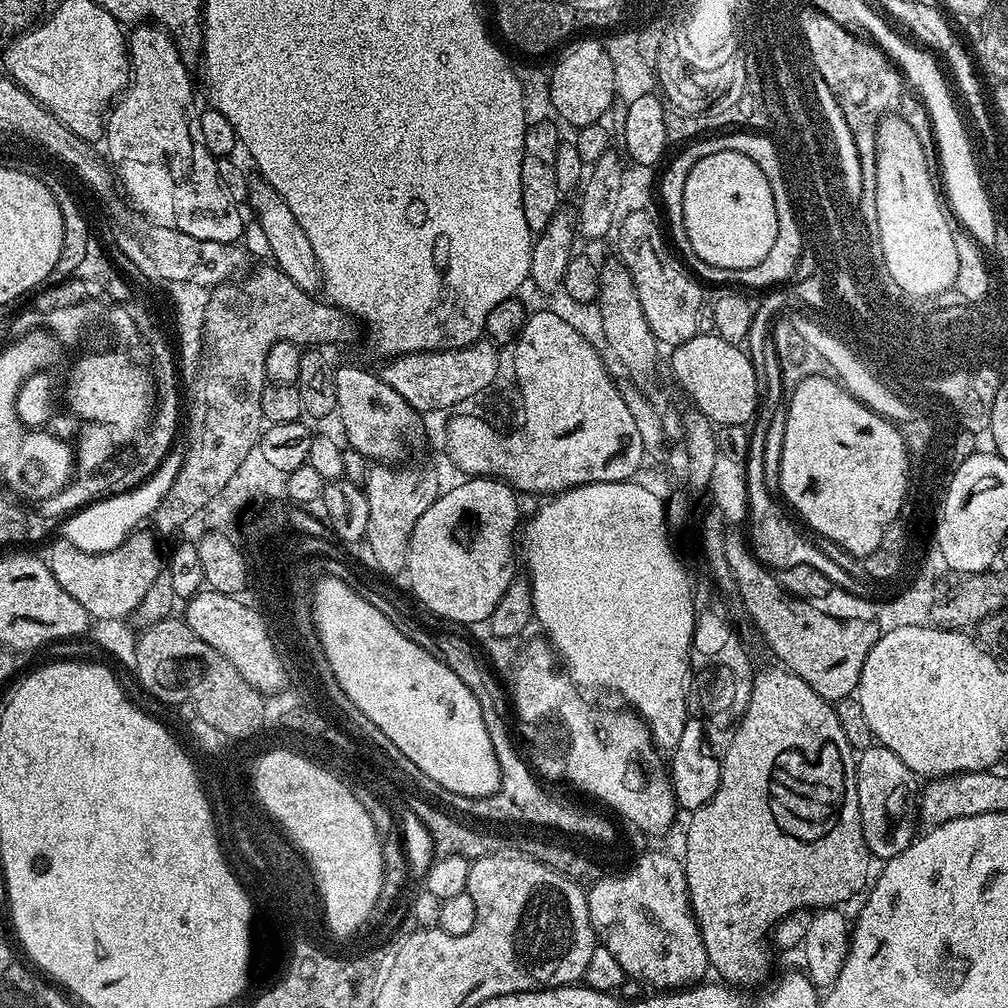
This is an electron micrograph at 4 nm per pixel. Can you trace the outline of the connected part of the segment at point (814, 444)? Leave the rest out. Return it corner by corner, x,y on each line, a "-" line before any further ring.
821,374
806,378
795,389
790,392
790,401
787,403
788,410
788,432
785,441
782,442
781,450
781,476
778,485
778,492
781,497
792,503
792,508
817,532
820,536
825,536
832,544
837,544
840,548
845,548
852,556
860,556
867,558
875,553
879,548
879,544
884,539
884,532
890,527
892,517
896,513
900,504
901,495
907,490
907,483
904,480
904,462
908,458
907,446
904,443
900,429
897,428
891,420
887,420
885,416
880,416
876,412
870,411
866,404
858,402
854,399
840,383
838,383
831,375

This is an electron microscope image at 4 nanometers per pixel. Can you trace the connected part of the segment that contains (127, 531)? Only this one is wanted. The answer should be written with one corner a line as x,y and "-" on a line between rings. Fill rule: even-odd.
180,448
168,452
159,464
158,470
148,475
143,483
124,493
99,499
69,515
61,523
63,524
61,537
80,550
86,550
87,553
112,552
141,525
138,523
147,517
149,519
155,513
158,503
166,496
170,486
174,484
177,471
180,469
180,458

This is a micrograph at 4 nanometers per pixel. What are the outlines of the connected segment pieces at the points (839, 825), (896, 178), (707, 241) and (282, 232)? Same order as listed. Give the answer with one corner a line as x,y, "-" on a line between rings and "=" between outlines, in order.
775,666
776,668
764,668
755,673
752,677
752,693
750,694
750,702
744,711
744,717
740,719
739,724
735,725
734,731
731,733
732,741
728,744
728,749
722,752
722,759
720,762
720,785
714,794
714,798
710,798
710,802
706,806
702,806
697,812
691,813
688,819
688,833
684,836
684,856
682,855
682,863
684,865
684,873
686,874
686,882
688,883
688,900
692,903
692,915
696,918
696,925
700,927
700,933
704,939
706,946
706,954
708,955
708,962
713,973
717,972
719,979
729,986
735,986
740,990
749,990
755,984
763,985
764,979
768,976
768,948
770,949
769,933
776,927
776,923
782,918
786,918
786,914
791,912
802,912
805,910
821,910
826,908
835,908
837,906
844,906
849,903
852,896
861,895
869,887
870,875
868,871
872,868
874,857
868,851
866,846
866,838
862,834
862,822
860,821
860,807
858,806
858,786
856,785
856,761
858,759
857,753
850,746
850,742
846,742
846,734
842,734
842,726
838,726
838,714
835,707
829,701
824,700
814,690
810,690
810,686
806,686
806,682
802,682
802,678
798,678
787,668
783,666
=
887,115
876,127
874,167
880,172
880,232
884,232
884,252
888,252
888,268
892,268
892,276
896,276
897,281
902,282
907,293
925,298
928,293
936,292
936,288
944,288
944,284
952,284
952,276
956,276
956,248
952,248
952,236
948,236
948,231
944,228
942,209
936,208
936,196
932,193
932,184
928,184
928,172
924,168
924,160
929,155
926,151
926,144
919,140
915,127
911,123
908,125
904,120
907,119
899,115
=
723,151
694,162
694,168
690,170
682,190
682,218
692,247
692,256
697,256
702,262
710,262
710,266
726,270
759,269
778,238
775,194
774,185
766,182
766,174
758,170
758,162
750,162
746,154
=
254,176
248,182
247,205
251,206
264,240
274,258
275,267
283,270
288,278
304,292
317,293
322,286
323,276
317,262
317,255
302,229
301,223
294,216
280,194
261,176

